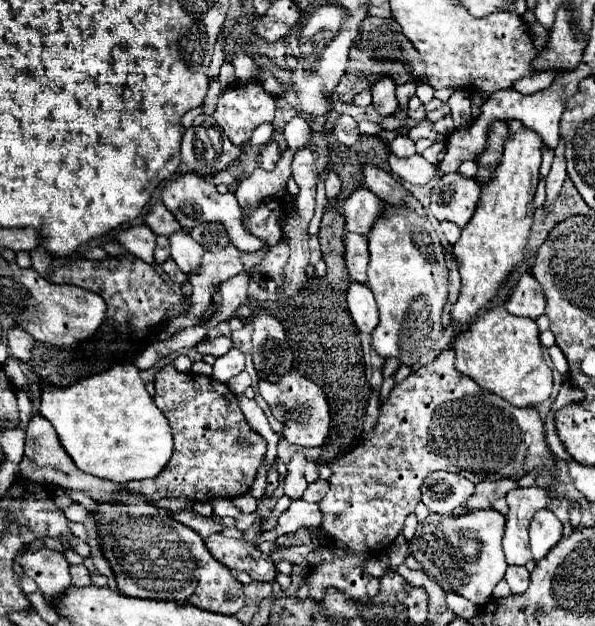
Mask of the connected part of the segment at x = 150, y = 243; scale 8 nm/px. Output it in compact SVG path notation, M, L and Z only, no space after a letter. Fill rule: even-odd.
M135 225L135 227L129 227L127 231L121 231L117 235L117 241L135 257L143 259L145 263L149 265L155 265L155 259L153 259L153 249L155 249L155 239L157 235L145 227L145 225Z

